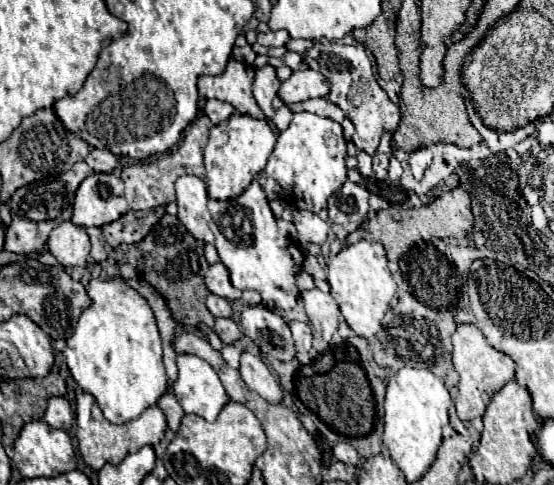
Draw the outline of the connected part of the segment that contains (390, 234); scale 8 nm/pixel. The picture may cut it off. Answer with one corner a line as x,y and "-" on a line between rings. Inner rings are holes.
453,188
451,192
441,194
431,204
419,209
405,209
402,207
385,208
379,210
371,220
361,224
350,233
343,242
344,246
353,245
362,239
376,241
383,244
389,261
397,262
413,244
431,238
463,238
473,228
473,214
471,214
471,200
463,188

